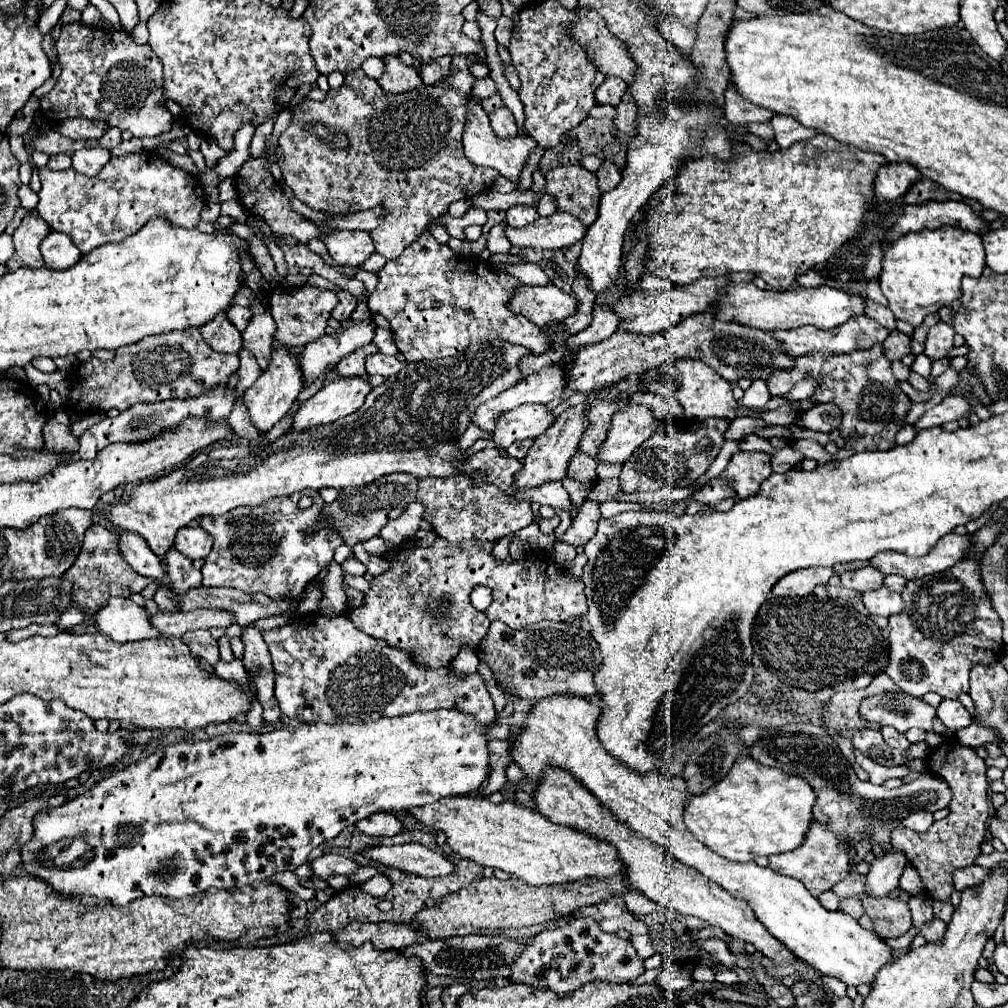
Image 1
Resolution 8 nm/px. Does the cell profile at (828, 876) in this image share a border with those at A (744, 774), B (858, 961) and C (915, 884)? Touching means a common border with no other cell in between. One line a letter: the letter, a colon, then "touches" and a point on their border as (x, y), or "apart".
A: touches (797, 846)
B: touches (794, 878)
C: apart

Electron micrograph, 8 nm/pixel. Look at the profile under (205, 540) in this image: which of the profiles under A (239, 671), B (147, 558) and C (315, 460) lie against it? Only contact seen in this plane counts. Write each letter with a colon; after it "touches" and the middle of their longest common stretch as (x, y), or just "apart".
A: apart
B: apart
C: touches (177, 532)

